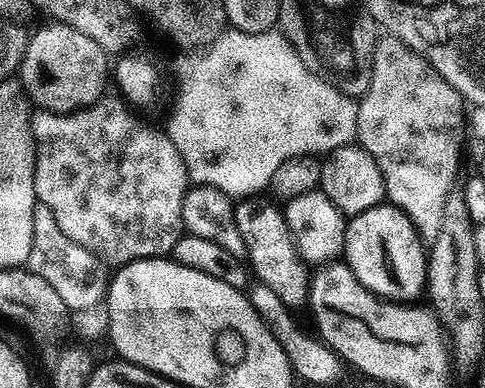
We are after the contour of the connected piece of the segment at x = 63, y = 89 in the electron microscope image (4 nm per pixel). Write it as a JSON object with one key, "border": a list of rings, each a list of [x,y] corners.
{"border":[[[55,21],[45,24],[45,27],[29,34],[26,57],[22,57],[18,78],[24,86],[24,94],[39,110],[59,115],[81,111],[97,103],[105,94],[104,86],[110,83],[108,52],[103,51],[95,41],[90,41],[90,37],[78,33],[78,29],[70,29],[70,25]]]}

